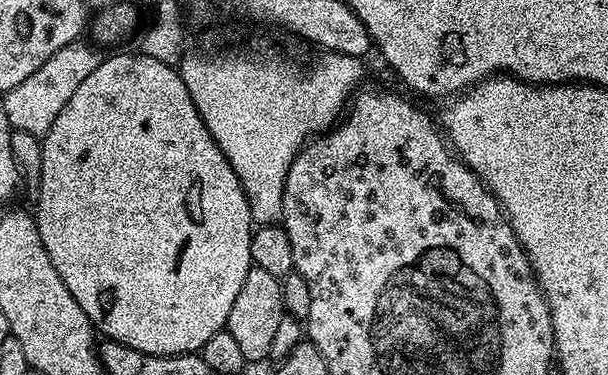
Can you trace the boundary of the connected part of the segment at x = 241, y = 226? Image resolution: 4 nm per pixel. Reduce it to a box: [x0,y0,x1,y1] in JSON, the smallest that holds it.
[34,53,254,355]

